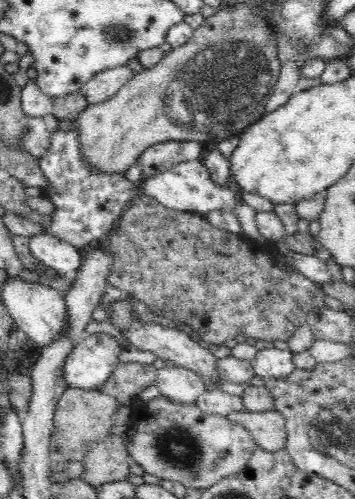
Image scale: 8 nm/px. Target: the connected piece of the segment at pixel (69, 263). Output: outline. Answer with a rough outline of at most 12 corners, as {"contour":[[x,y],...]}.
{"contour":[[51,232],[29,242],[33,258],[67,280],[83,264],[77,248]]}

